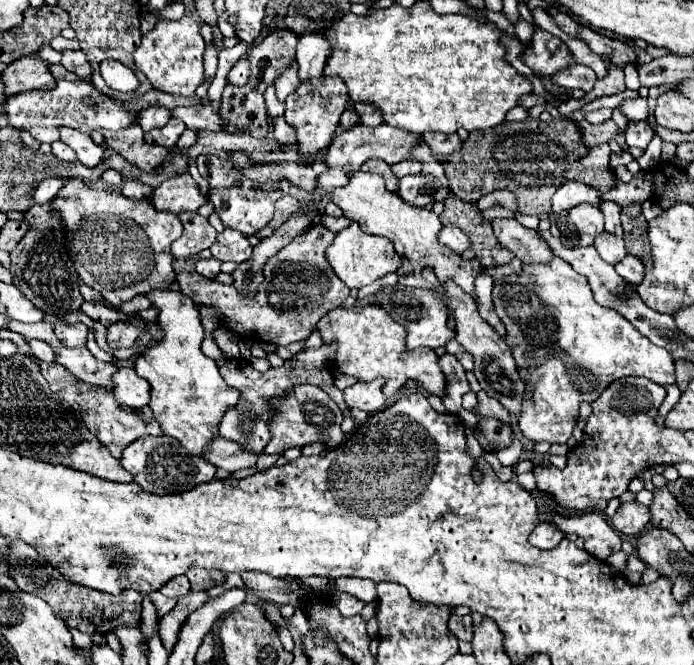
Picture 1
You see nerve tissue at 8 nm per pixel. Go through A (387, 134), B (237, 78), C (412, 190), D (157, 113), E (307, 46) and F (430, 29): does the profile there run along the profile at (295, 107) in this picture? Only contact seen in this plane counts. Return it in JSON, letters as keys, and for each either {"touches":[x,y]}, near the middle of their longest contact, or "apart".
{"A":{"touches":[333,137]},"B":"apart","C":"apart","D":"apart","E":{"touches":[312,78]},"F":{"touches":[343,82]}}

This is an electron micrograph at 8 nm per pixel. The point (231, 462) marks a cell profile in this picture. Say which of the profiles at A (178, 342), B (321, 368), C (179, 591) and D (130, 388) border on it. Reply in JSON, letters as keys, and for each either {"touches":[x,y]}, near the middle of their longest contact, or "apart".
{"A":{"touches":[208,444]},"B":{"touches":[240,443]},"C":"apart","D":"apart"}

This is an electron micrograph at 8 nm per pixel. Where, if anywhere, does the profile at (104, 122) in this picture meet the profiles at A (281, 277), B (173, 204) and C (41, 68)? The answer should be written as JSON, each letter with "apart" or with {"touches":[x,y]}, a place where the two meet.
{"A":"apart","B":"apart","C":{"touches":[35,89]}}

